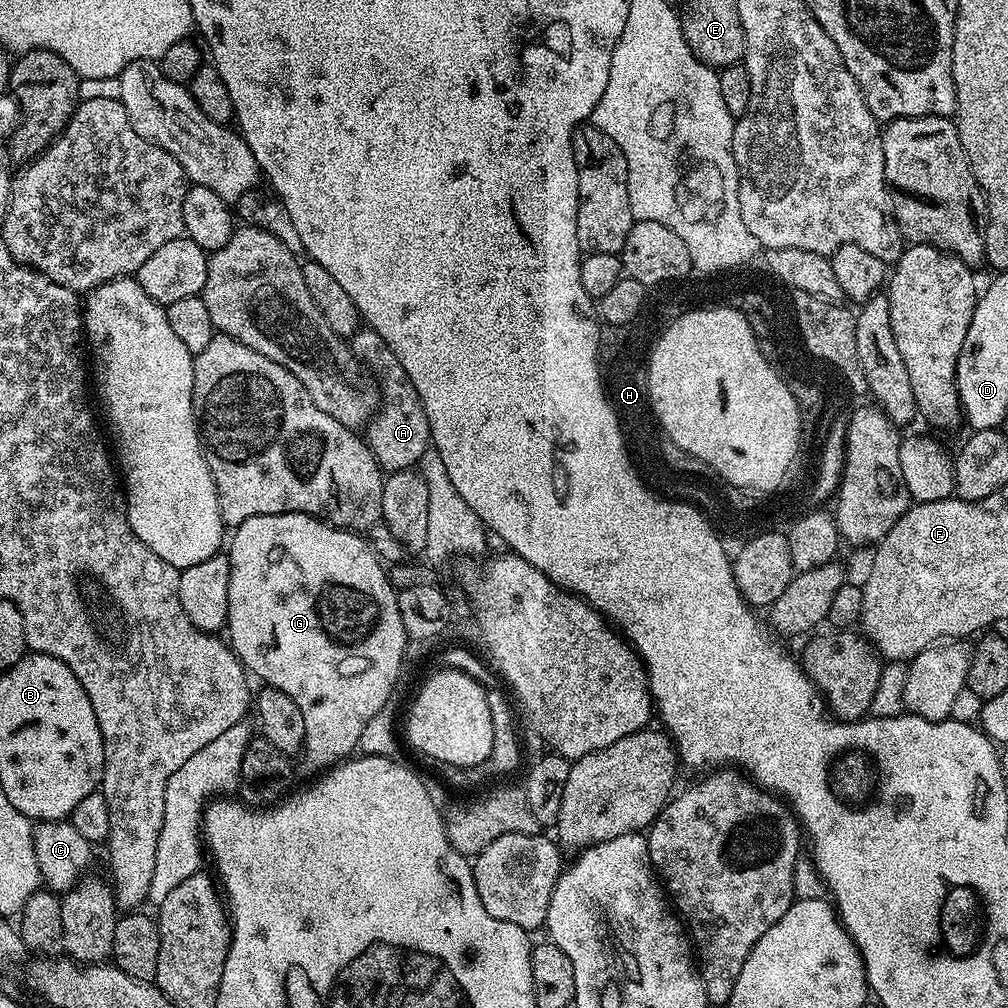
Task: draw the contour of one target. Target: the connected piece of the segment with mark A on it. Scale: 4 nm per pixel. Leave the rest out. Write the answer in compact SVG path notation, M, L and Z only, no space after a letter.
M367 326L357 328L350 337L350 347L356 359L364 365L367 375L375 380L376 387L380 389L381 405L366 425L368 449L385 473L415 469L430 449L432 435L430 422L426 422L426 410L418 398L418 390L414 390L414 382L410 382L406 370L402 370L402 362L398 362L394 350L386 346L378 330Z

